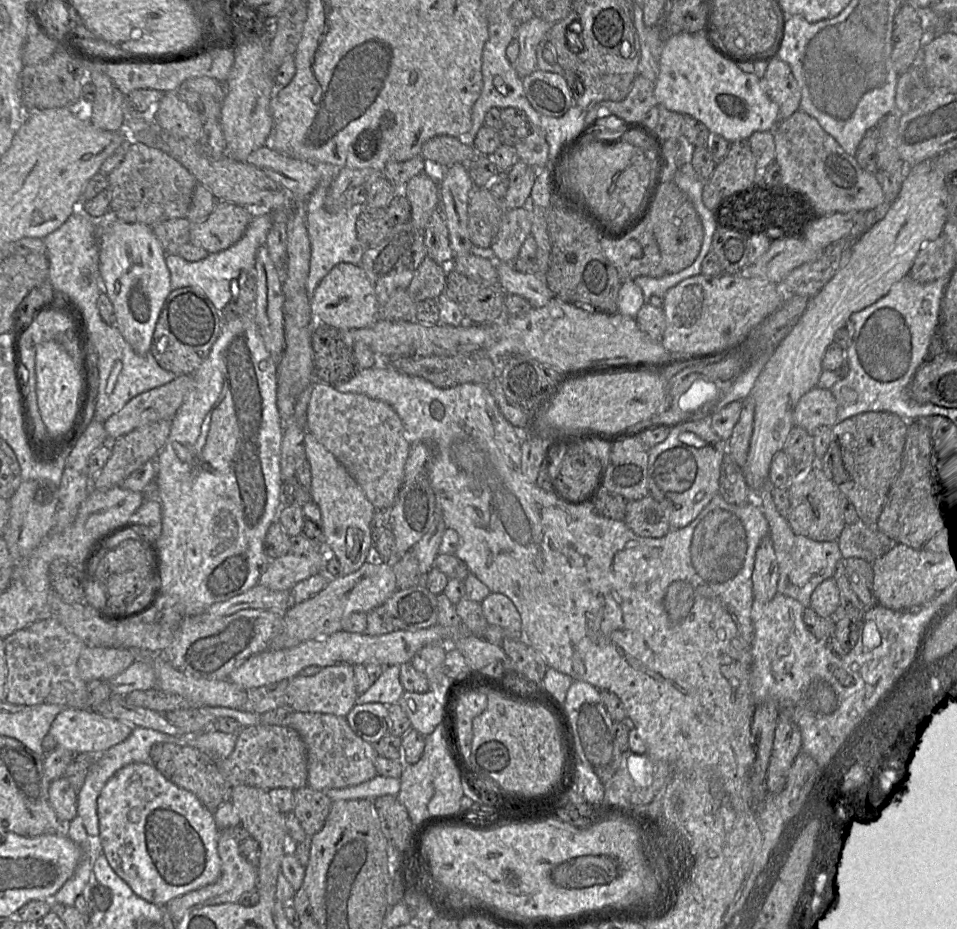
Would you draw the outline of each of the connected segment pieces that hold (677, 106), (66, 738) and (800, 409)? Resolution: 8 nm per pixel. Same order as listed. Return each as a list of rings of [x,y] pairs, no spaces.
[[[699,32],[677,34],[664,43],[659,59],[654,96],[658,105],[663,105],[669,111],[693,117],[704,124],[710,133],[716,133],[730,143],[748,139],[754,132],[773,132],[779,123],[778,106],[761,88],[760,78],[741,71],[736,63],[718,55],[708,46]]]
[[[65,708],[52,722],[49,734],[51,734],[59,745],[72,753],[103,753],[111,747],[124,741],[132,732],[133,727],[129,723],[105,717],[91,709]]]
[[[812,388],[804,394],[793,412],[794,426],[813,432],[820,426],[837,423],[837,402],[829,389]]]

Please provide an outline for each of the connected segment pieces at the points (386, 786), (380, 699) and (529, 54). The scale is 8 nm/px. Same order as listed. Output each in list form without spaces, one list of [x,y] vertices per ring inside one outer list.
[[[376,775],[369,781],[345,788],[328,789],[324,792],[332,802],[337,800],[375,800],[383,795],[397,796],[401,788],[400,778]]]
[[[400,665],[385,668],[374,684],[356,699],[356,704],[382,703],[387,706],[398,703],[405,692],[400,682]]]
[[[536,16],[517,26],[516,39],[520,53],[514,68],[521,79],[538,70],[537,47],[547,39],[550,29],[551,24]]]

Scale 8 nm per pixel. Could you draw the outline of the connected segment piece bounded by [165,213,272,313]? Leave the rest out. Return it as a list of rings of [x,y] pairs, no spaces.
[[[271,213],[253,215],[243,236],[232,246],[219,252],[209,254],[198,261],[187,261],[176,254],[166,254],[166,266],[170,272],[172,290],[184,287],[200,289],[221,313],[229,301],[230,288],[238,280],[248,280],[255,271],[255,258],[258,249],[266,245],[267,235],[272,226]]]

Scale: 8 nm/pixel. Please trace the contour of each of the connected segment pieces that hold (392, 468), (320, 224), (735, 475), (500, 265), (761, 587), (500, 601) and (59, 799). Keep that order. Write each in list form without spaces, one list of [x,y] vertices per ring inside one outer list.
[[[314,379],[307,407],[306,430],[346,468],[375,509],[391,509],[404,482],[404,467],[411,445],[404,437],[401,419],[389,404],[364,394],[342,393],[332,385]]]
[[[314,163],[320,173],[320,181],[315,190],[307,198],[307,231],[310,241],[311,256],[309,272],[306,281],[306,290],[309,302],[319,282],[330,272],[330,270],[341,262],[360,265],[366,246],[358,239],[356,233],[356,220],[358,208],[349,205],[344,210],[330,213],[325,209],[325,198],[328,190],[340,171],[340,167],[330,163]]]
[[[728,452],[721,464],[719,493],[730,504],[744,505],[750,501],[750,490],[745,481],[743,470]]]
[[[495,261],[495,265],[499,285],[507,294],[517,294],[526,298],[533,308],[546,305],[554,297],[544,277],[531,272],[518,272],[504,261]]]
[[[770,535],[765,536],[755,554],[752,572],[754,600],[768,602],[777,594],[778,563]]]
[[[491,592],[481,604],[489,625],[502,628],[508,635],[507,638],[521,636],[522,622],[520,614],[507,596]]]
[[[65,777],[50,783],[49,801],[62,824],[68,824],[77,814],[77,792]]]

